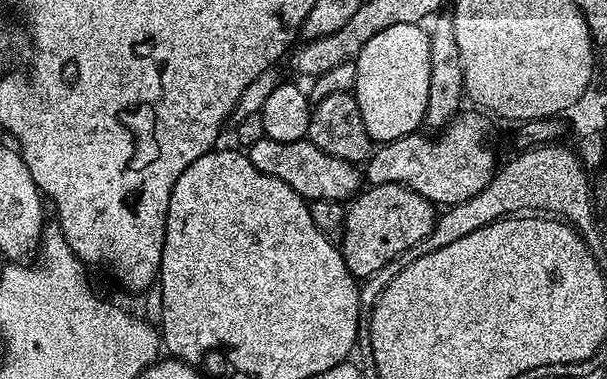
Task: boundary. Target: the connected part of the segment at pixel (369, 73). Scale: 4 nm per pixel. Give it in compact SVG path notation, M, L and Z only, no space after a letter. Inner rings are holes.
M396 23L392 27L384 27L368 43L354 61L356 67L356 83L352 90L360 109L360 119L368 131L371 142L385 143L419 132L425 119L425 109L428 107L429 87L429 32L421 24Z

